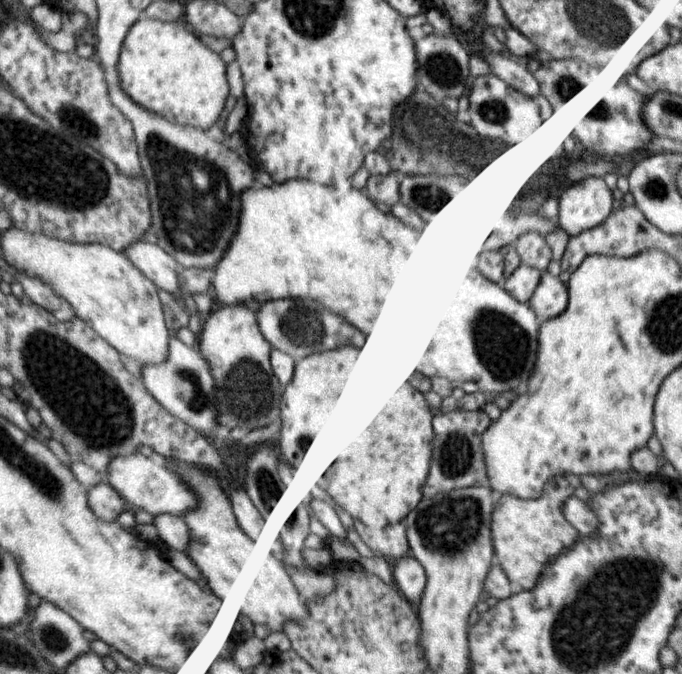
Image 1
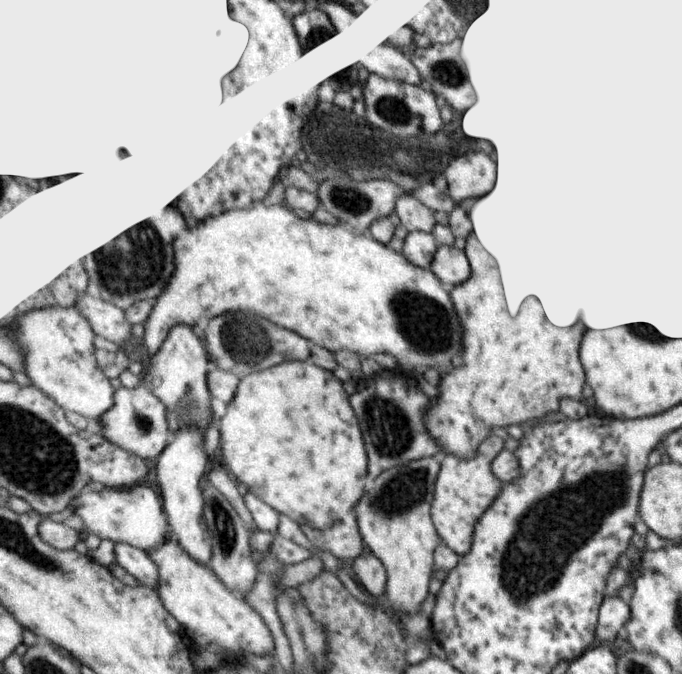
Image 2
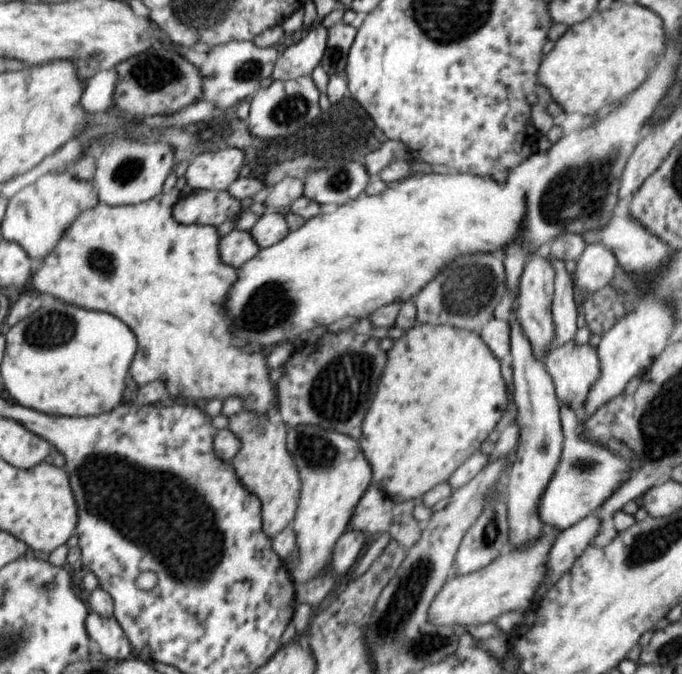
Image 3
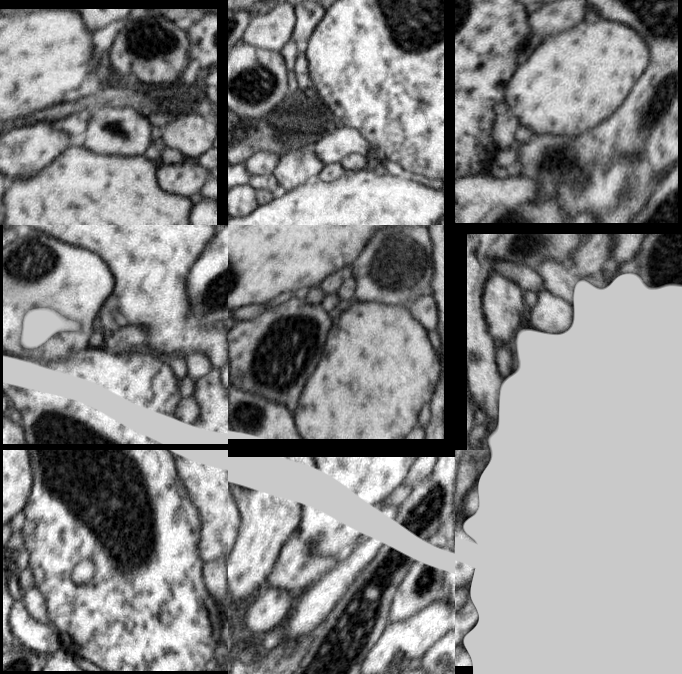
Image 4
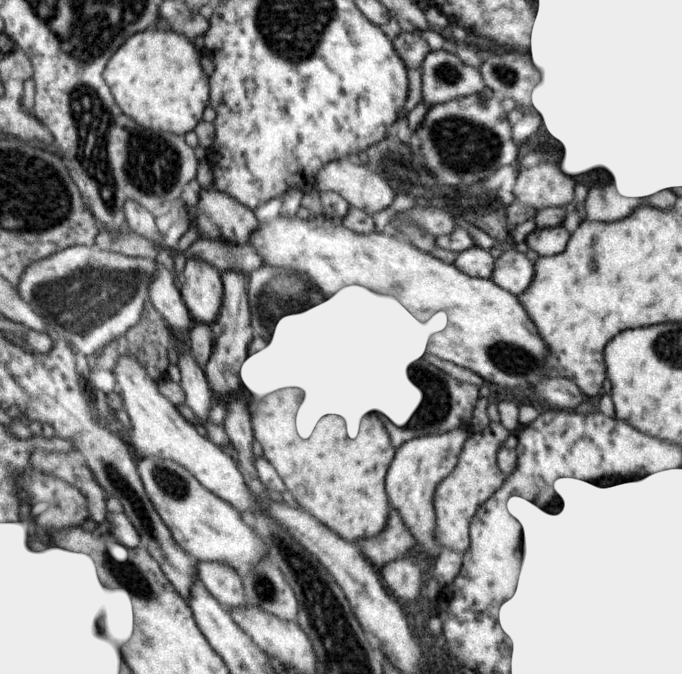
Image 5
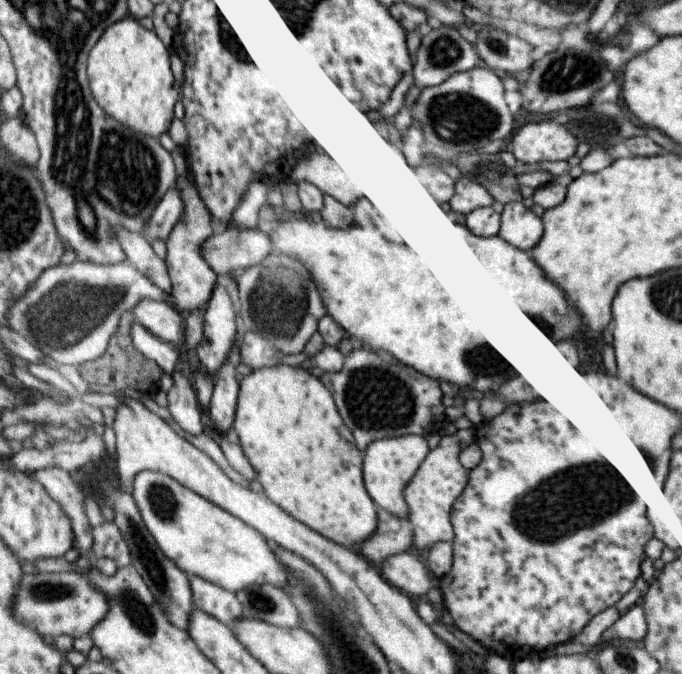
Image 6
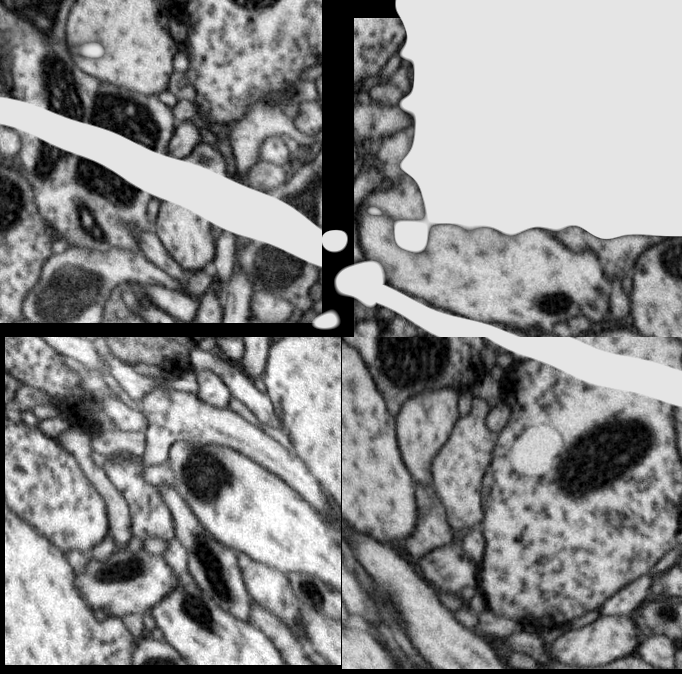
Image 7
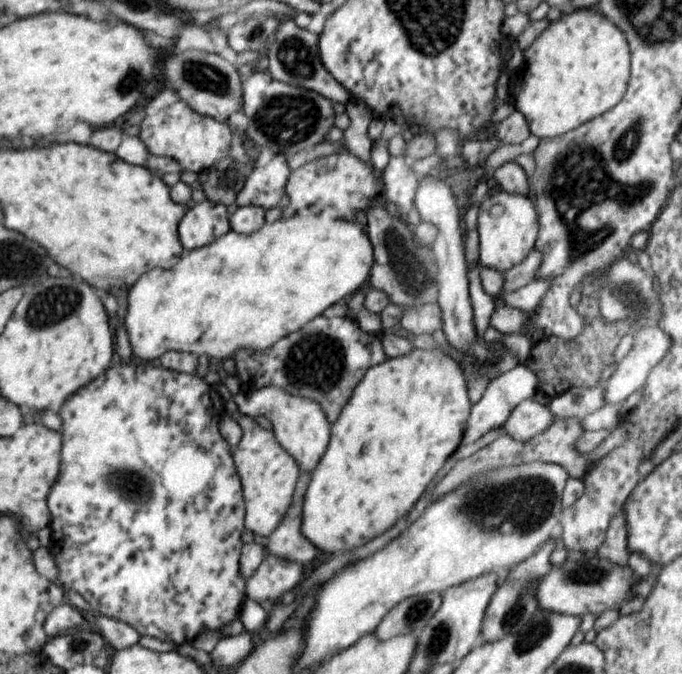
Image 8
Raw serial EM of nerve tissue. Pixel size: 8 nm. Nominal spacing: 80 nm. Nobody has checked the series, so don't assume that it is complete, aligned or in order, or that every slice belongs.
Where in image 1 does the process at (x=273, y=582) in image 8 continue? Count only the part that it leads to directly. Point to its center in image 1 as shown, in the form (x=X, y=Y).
(x=407, y=573)

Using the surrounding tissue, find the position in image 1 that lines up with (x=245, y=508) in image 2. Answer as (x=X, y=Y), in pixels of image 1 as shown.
(x=310, y=504)

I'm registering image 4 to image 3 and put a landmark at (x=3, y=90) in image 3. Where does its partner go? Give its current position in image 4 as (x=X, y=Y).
(x=0, y=40)

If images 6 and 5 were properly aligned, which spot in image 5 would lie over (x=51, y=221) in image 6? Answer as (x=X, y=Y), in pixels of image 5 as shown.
(x=80, y=208)

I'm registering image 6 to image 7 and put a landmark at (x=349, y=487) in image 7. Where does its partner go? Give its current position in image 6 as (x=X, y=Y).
(x=317, y=510)

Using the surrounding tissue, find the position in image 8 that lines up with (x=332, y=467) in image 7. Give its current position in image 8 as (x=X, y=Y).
(x=402, y=483)

